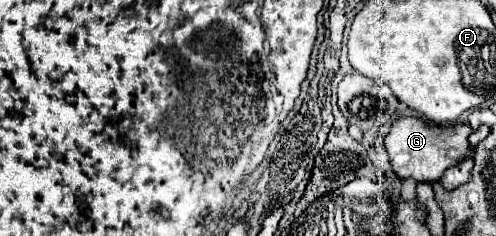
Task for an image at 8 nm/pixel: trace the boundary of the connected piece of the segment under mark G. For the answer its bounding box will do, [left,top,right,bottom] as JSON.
[385,117,473,181]

